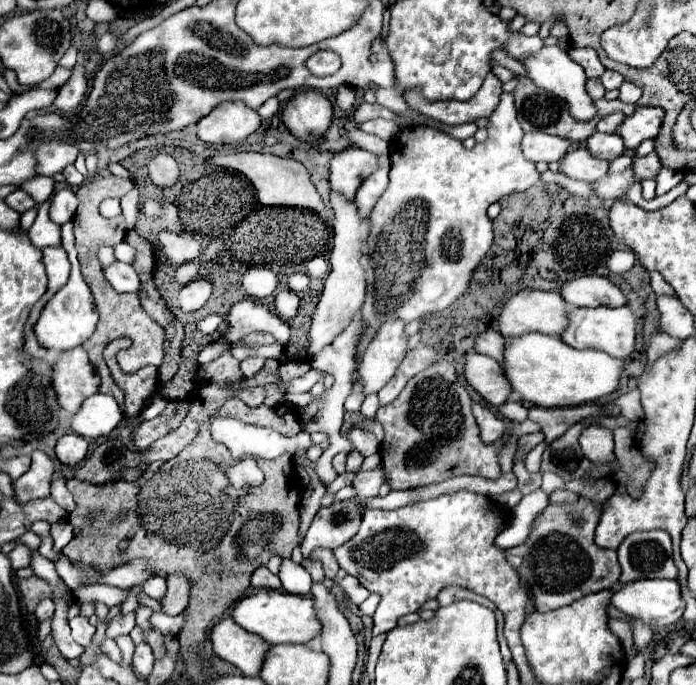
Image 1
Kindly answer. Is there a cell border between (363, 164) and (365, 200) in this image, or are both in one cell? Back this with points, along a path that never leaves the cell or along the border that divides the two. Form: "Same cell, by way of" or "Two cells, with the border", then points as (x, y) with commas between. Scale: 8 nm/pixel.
Two cells, with the border (355, 200), (357, 189), (361, 186), (363, 179), (365, 179), (365, 177), (368, 177), (369, 175), (372, 175), (373, 171), (377, 170), (377, 156)

